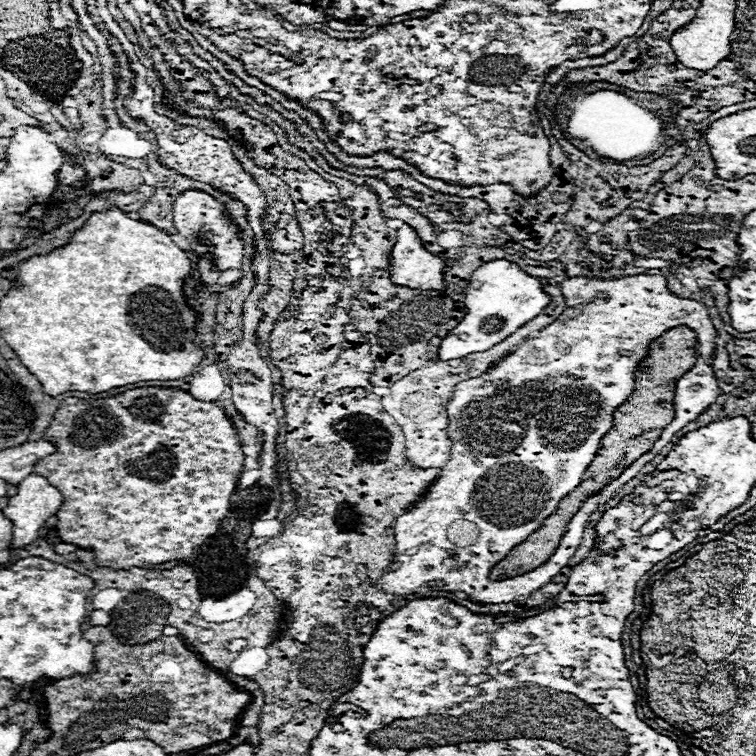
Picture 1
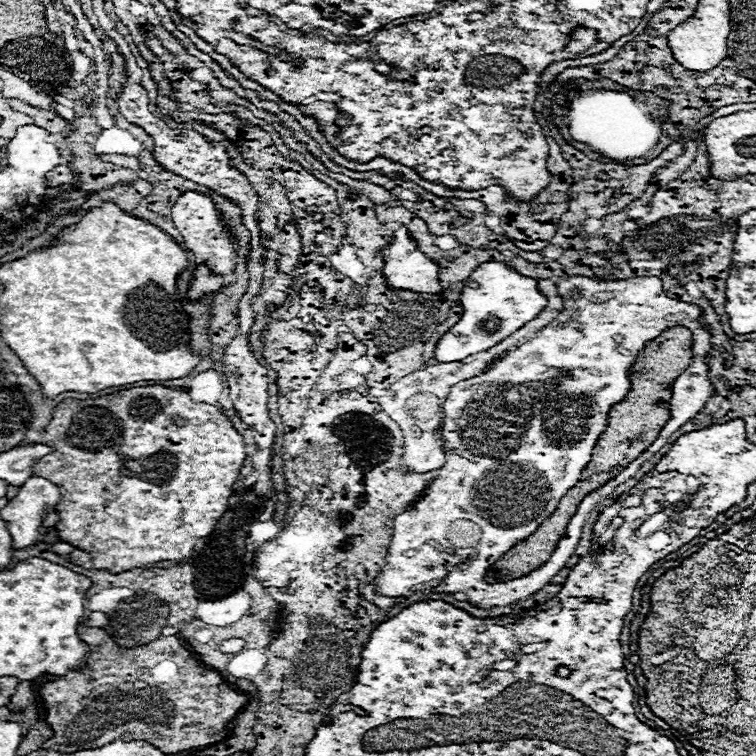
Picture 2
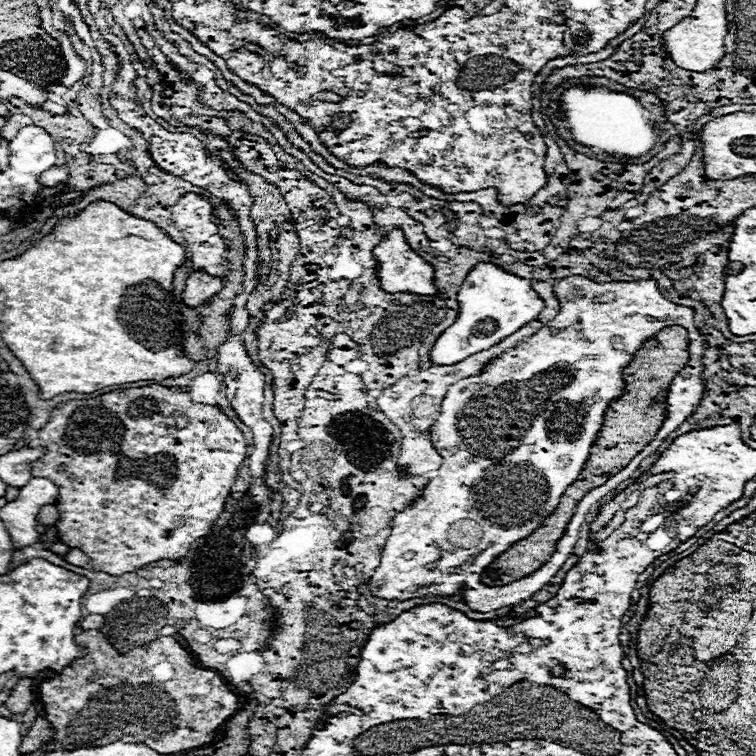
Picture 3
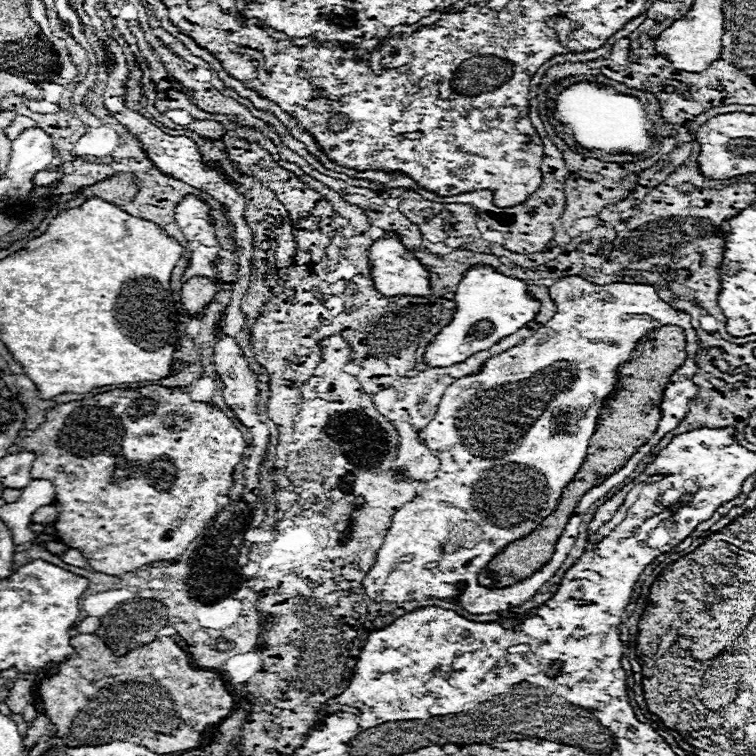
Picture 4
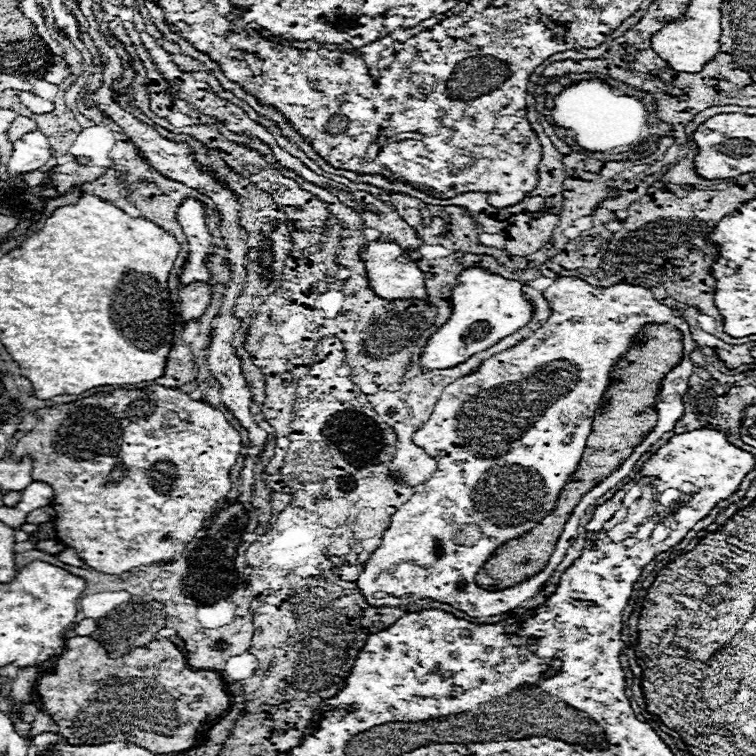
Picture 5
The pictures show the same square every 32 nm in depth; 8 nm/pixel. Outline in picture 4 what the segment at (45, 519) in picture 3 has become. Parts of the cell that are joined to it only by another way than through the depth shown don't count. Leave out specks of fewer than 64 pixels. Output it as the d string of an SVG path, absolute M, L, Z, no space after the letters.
M48 504L48 506L38 508L36 514L32 516L32 520L34 520L36 524L52 524L56 518L58 518L58 512L56 512L54 504Z

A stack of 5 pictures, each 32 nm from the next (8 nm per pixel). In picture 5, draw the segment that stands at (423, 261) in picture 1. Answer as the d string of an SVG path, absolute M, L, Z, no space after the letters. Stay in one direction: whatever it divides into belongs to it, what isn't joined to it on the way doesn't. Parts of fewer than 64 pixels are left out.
M394 240L390 242L372 242L368 248L364 248L364 262L370 286L374 292L386 300L394 298L426 298L426 274L418 268L418 262L412 260L406 250L402 250Z

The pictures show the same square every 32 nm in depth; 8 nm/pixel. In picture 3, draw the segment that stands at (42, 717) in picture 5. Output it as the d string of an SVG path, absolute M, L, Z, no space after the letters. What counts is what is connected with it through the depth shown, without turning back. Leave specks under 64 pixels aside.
M36 718L34 726L26 732L26 736L22 738L22 754L30 754L34 750L38 750L46 740L50 740L54 736L54 728L50 722L46 722L46 718Z

